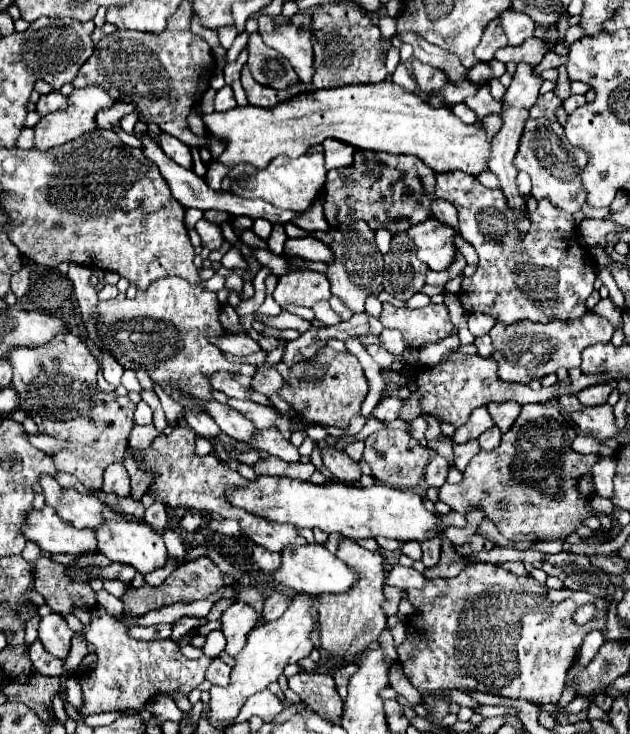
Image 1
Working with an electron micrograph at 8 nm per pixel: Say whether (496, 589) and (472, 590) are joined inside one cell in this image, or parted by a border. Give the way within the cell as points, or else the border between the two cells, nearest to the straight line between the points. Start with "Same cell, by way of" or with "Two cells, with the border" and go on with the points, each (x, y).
Same cell, by way of (484, 587)

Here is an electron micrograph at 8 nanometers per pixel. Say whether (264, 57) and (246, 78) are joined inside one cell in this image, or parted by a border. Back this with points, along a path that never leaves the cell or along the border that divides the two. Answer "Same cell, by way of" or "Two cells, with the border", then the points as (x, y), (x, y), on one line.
Two cells, with the border (246, 65), (249, 67), (250, 71)

